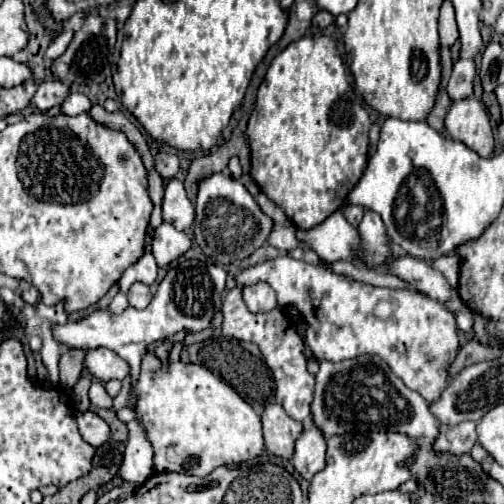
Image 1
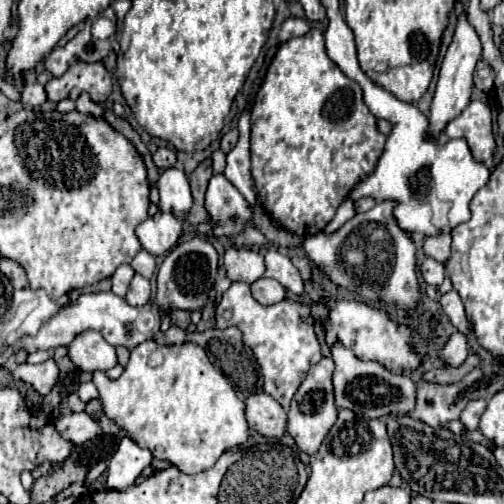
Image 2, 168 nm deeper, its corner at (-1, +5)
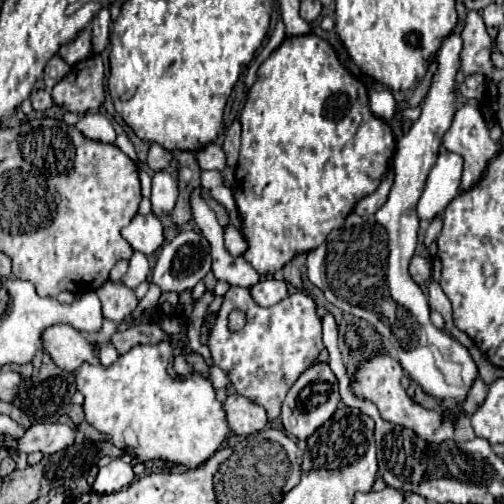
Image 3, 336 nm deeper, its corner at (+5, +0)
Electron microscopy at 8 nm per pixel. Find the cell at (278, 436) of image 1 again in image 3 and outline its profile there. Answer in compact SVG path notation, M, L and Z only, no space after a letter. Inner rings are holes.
M238 393L228 395L228 399L224 401L224 409L228 425L236 435L248 437L256 431L262 431L268 425L266 409Z

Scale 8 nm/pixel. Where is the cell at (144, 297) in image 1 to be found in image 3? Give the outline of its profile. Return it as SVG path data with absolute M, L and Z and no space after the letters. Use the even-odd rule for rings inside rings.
M106 281L96 293L98 293L100 301L102 301L104 317L112 319L114 323L120 323L138 305L138 297L134 295L134 291L130 287L126 287L126 285L122 285L122 283Z

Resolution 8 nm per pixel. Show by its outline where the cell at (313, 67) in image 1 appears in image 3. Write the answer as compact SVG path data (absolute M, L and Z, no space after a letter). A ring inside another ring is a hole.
M312 33L286 37L260 65L240 123L242 147L232 191L242 219L242 235L248 241L244 259L260 273L260 279L270 279L294 255L322 245L326 235L352 213L354 203L378 187L396 151L396 141L388 123L370 113L366 87L346 71L332 45Z

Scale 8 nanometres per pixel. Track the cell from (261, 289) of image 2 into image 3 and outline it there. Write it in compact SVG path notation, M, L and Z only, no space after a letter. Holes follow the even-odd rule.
M266 279L266 281L258 281L254 287L250 287L250 295L260 307L272 307L272 305L280 303L288 293L286 293L284 281Z

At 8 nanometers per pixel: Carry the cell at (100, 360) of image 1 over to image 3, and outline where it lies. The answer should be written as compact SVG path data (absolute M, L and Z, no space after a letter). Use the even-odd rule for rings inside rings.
M70 325L48 327L44 349L50 353L52 361L66 371L76 371L82 363L100 363L96 345Z

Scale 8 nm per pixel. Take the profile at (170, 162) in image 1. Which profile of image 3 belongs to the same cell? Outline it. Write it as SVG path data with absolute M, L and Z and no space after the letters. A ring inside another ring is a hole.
M154 143L152 147L150 147L150 151L148 151L148 167L152 169L152 171L164 171L168 165L170 165L170 161L172 161L174 157L172 157L172 153L168 151L168 149L164 149L164 147L160 147L158 143Z

